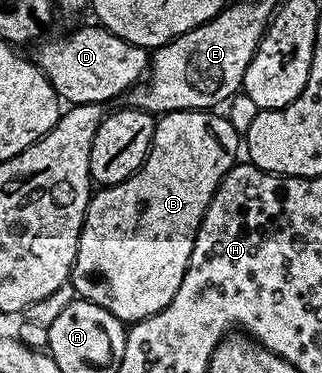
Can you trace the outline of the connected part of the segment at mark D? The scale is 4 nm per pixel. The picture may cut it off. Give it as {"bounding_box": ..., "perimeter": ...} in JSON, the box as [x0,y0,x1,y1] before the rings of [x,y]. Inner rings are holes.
{"bounding_box":[35,26,151,106],"perimeter":[[[100,26],[81,28],[70,36],[48,40],[40,45],[42,48],[38,50],[37,56],[35,55],[35,63],[51,82],[58,97],[69,106],[108,105],[109,100],[116,96],[117,99],[124,97],[125,93],[148,73],[151,63],[150,49],[135,46]]]}

